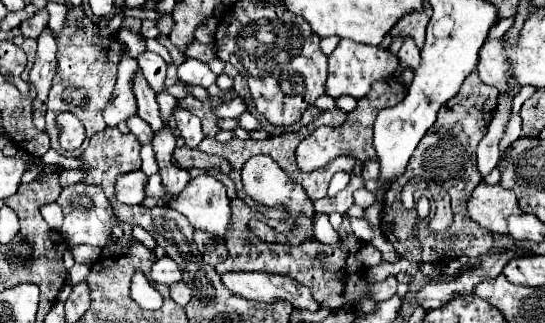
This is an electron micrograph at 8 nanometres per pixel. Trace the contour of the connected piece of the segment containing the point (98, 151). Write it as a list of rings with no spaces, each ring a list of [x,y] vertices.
[[[108,127],[108,129],[104,129],[104,131],[100,131],[100,133],[94,133],[94,135],[90,137],[90,145],[88,145],[88,149],[80,155],[80,161],[82,161],[80,169],[86,171],[86,177],[84,177],[82,183],[100,185],[100,187],[104,189],[106,197],[112,201],[112,199],[114,199],[114,183],[116,183],[118,175],[136,171],[136,169],[140,169],[140,165],[142,165],[142,159],[140,159],[140,143],[138,143],[138,139],[136,139],[132,133],[124,135],[124,133],[120,133],[118,129]]]

